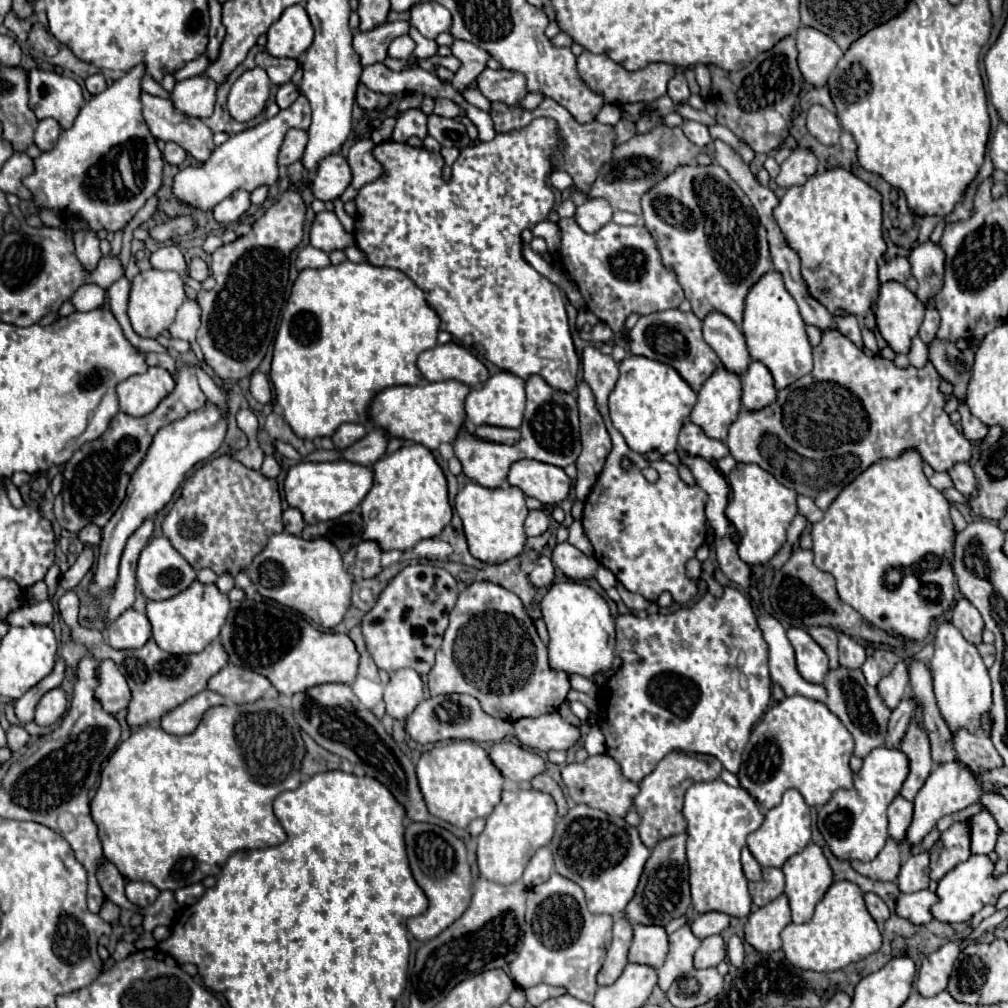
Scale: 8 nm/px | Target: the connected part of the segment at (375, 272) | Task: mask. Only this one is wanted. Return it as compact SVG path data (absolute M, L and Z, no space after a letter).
M344 260L340 264L330 264L326 268L314 270L314 268L306 268L298 274L290 298L286 302L284 314L282 314L282 322L280 322L280 330L276 336L276 344L274 344L274 358L272 358L272 370L269 372L269 379L273 384L276 397L275 402L284 410L284 418L290 424L290 428L294 430L296 436L300 438L322 438L322 436L332 436L334 430L344 424L344 422L356 422L356 424L366 424L368 422L368 404L372 402L372 398L388 388L388 386L398 386L398 384L418 384L422 380L420 370L416 368L416 358L420 352L434 348L436 346L436 336L438 336L438 324L440 318L436 316L436 310L428 304L426 300L426 292L420 290L408 276L404 276L400 270L394 268L380 268L380 266L372 266L368 262L360 262L354 264L350 260Z

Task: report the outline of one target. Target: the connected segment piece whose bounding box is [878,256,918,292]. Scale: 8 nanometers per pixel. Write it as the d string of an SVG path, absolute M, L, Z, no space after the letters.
M896 256L892 260L882 260L880 268L878 268L878 274L880 274L880 282L898 280L912 292L916 292L916 288L918 288L916 278L910 272L910 262L908 262L906 256Z

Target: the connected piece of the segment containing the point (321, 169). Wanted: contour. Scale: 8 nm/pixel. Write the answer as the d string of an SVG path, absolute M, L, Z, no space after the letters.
M332 154L320 160L310 192L318 200L324 200L324 202L334 200L346 190L350 180L352 180L352 174L350 174L346 158L340 154Z

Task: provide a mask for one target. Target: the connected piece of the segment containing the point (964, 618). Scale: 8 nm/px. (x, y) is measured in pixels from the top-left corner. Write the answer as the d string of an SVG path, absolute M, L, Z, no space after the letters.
M966 598L956 600L956 604L952 608L952 624L960 630L960 634L968 642L972 642L972 644L980 644L982 642L984 620L982 620L980 612Z

